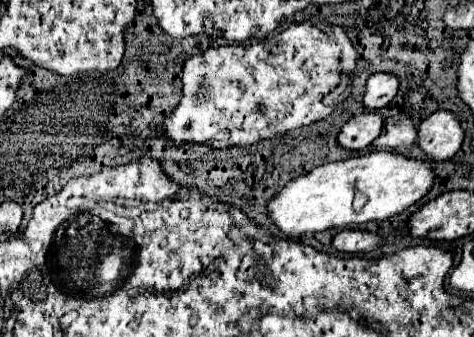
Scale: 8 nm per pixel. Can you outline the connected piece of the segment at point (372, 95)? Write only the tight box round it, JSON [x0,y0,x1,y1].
[363,73,399,111]

